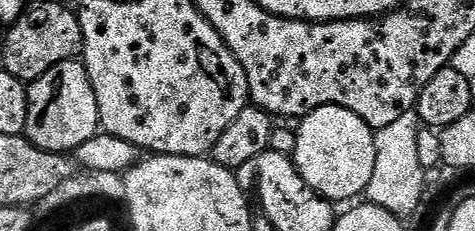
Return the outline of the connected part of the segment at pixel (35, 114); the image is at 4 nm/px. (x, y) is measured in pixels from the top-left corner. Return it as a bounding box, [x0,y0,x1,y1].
[24,59,101,154]

